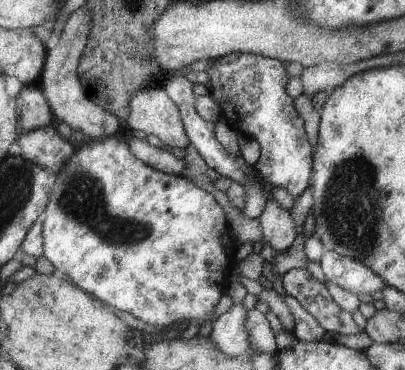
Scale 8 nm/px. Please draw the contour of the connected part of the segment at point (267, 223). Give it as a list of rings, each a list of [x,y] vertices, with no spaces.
[[[272,197],[259,216],[263,240],[278,253],[287,251],[297,237],[296,224],[291,212]]]

